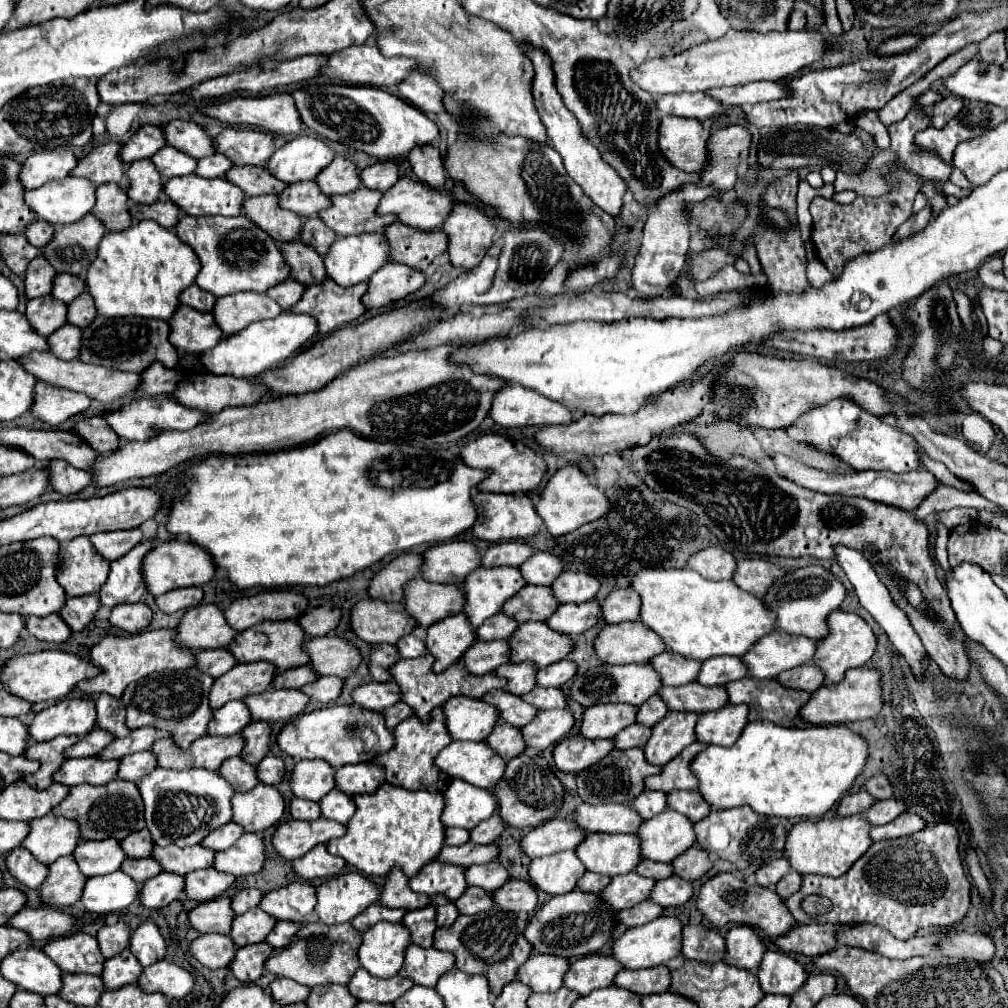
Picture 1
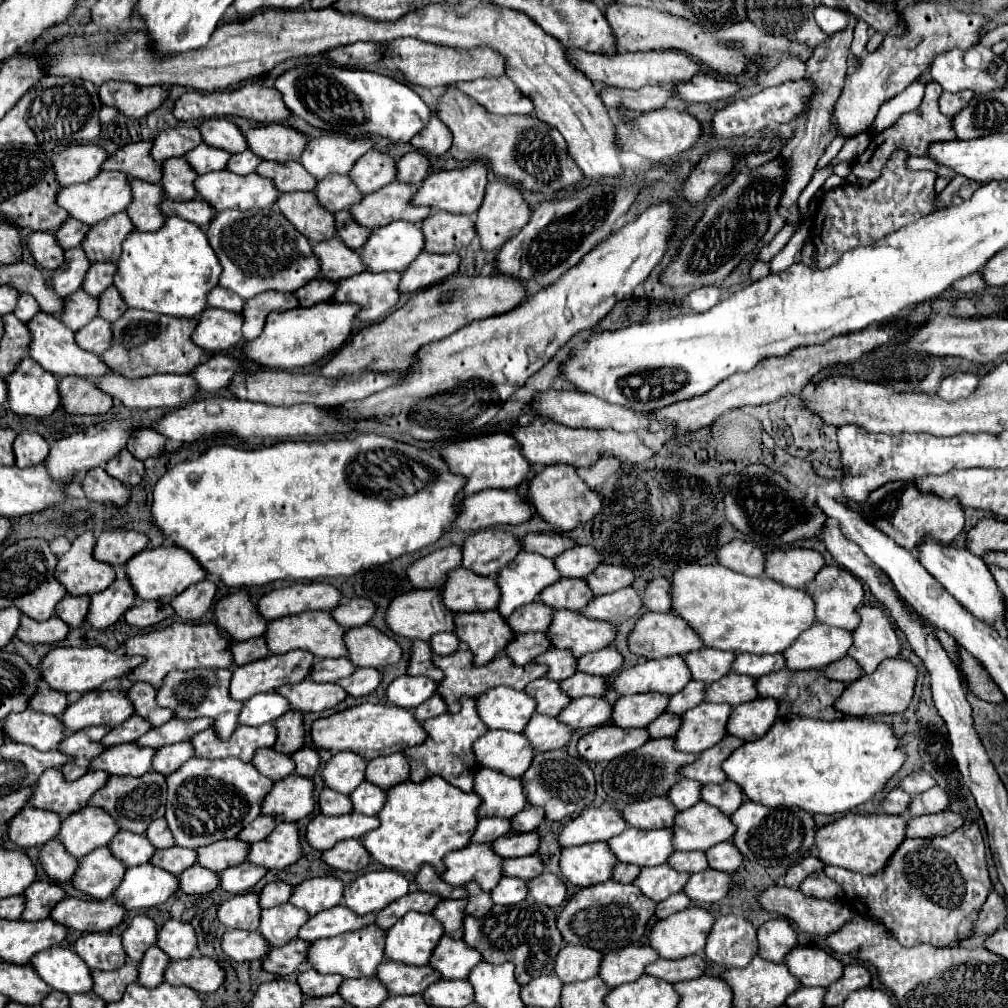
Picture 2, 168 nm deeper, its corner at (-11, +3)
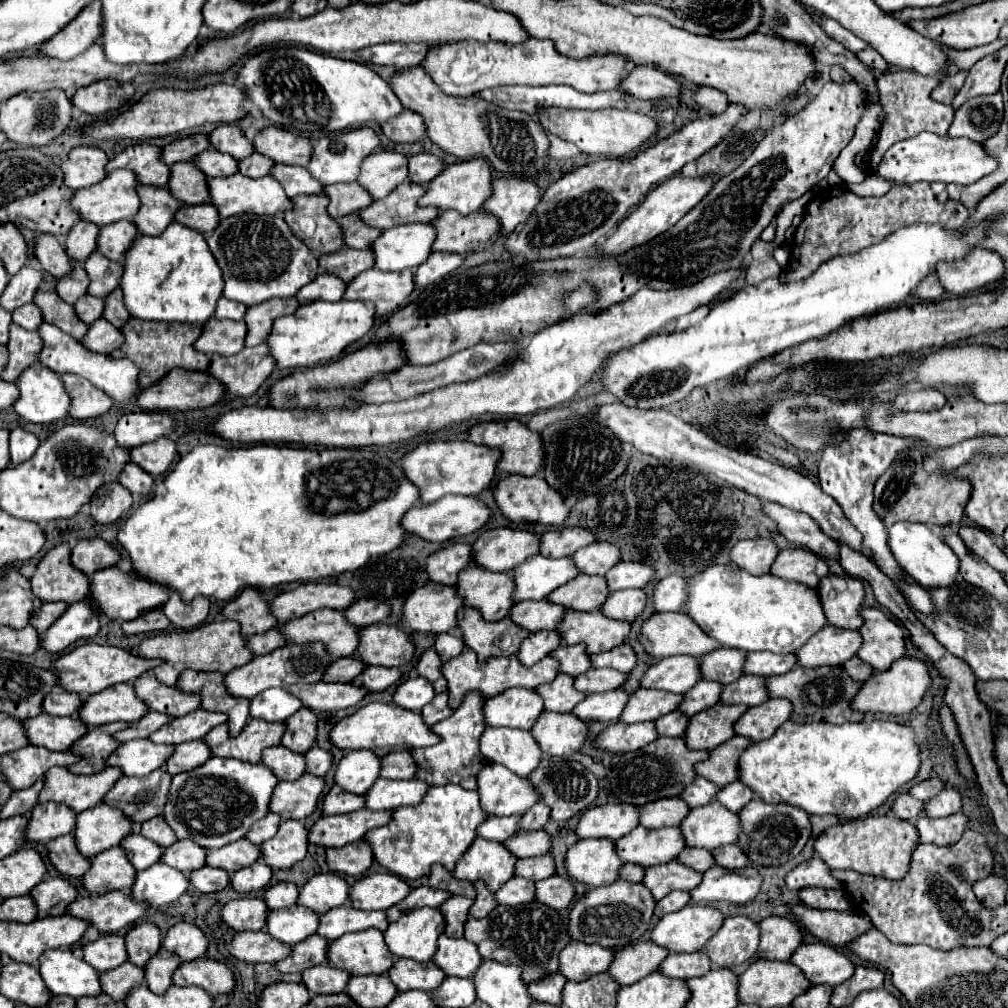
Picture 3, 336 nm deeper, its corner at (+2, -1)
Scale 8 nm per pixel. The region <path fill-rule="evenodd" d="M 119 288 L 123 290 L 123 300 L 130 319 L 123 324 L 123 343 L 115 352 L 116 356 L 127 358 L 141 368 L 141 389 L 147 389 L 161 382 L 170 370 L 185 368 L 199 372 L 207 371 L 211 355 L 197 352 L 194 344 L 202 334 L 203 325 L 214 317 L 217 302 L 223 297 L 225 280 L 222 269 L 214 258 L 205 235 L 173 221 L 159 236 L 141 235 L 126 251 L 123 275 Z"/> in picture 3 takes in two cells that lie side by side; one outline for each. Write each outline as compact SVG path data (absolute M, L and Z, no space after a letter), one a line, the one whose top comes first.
M173 221L159 236L141 235L126 251L123 275L119 288L123 290L123 300L131 317L145 321L162 323L187 323L204 325L214 317L217 302L223 297L225 280L222 269L214 258L205 235Z
M130 317L121 329L123 343L115 352L116 356L127 358L141 368L141 389L147 389L161 382L170 370L185 368L199 372L207 371L211 364L211 355L197 352L194 344L202 334L203 325L187 323L162 323L158 321L145 321Z

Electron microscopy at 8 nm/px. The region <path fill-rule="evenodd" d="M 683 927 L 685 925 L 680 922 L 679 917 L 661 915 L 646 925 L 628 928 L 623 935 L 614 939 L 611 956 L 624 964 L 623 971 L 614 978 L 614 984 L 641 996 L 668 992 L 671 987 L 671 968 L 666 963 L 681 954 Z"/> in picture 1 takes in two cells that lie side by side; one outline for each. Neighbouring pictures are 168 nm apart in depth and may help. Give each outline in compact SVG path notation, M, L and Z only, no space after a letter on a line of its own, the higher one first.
M675 915L658 917L638 927L628 928L623 935L614 939L611 956L624 964L624 968L636 970L642 968L656 967L666 964L669 959L681 954L681 943L683 943L683 925L679 917Z
M666 964L636 970L624 968L614 978L614 984L641 996L668 992L671 987L671 968Z

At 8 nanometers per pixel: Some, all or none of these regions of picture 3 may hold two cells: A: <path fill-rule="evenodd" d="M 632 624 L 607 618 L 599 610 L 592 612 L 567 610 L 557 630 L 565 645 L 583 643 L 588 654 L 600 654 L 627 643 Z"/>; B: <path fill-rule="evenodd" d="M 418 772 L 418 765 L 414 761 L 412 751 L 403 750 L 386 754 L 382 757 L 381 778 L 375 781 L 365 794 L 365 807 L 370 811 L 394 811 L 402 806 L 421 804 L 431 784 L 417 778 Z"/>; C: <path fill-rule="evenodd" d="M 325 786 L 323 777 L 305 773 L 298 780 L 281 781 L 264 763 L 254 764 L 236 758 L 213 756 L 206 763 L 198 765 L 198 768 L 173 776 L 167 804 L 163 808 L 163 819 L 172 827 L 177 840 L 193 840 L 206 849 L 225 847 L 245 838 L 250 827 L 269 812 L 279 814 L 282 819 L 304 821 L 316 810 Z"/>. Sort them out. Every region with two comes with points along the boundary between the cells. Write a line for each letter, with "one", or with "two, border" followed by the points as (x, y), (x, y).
A: one
B: two, border (416, 777), (408, 779), (381, 778)
C: two, border (281, 781), (272, 792), (268, 804), (270, 811)

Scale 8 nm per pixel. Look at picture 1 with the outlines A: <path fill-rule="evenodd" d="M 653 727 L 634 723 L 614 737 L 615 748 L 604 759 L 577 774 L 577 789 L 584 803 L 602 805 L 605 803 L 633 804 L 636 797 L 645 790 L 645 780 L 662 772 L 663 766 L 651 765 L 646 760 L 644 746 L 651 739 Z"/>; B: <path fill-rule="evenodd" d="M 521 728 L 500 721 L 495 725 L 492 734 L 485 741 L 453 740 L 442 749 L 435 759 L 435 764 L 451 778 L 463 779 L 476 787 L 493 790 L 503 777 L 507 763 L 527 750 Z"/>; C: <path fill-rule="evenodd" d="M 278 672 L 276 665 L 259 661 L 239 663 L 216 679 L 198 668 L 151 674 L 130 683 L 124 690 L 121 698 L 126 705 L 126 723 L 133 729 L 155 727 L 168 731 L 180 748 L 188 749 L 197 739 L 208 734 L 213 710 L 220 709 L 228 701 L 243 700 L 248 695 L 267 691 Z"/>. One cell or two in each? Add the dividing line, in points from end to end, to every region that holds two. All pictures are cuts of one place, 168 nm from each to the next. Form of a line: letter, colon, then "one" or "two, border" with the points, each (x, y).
A: two, border (614, 748), (625, 749), (634, 746), (642, 748)
B: two, border (487, 740), (489, 745), (506, 764)
C: two, border (215, 679), (208, 694), (208, 703), (213, 709)

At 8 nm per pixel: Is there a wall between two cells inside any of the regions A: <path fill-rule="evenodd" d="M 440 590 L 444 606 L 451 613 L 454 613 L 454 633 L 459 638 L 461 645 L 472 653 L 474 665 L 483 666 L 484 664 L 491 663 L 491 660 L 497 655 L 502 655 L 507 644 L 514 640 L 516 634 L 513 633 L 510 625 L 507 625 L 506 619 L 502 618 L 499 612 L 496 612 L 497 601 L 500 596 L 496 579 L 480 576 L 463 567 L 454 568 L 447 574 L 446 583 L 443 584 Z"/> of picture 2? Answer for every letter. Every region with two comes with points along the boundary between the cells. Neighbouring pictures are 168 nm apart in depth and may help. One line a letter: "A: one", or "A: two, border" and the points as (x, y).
A: two, border (495, 610), (456, 611), (454, 613)

